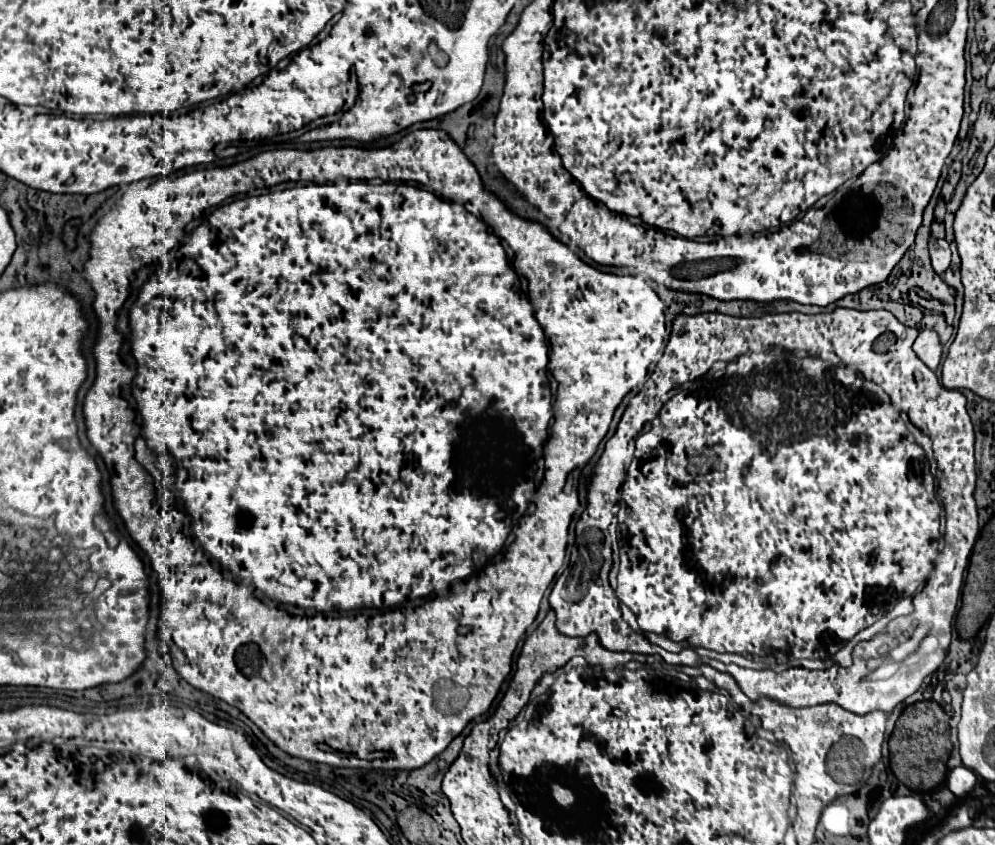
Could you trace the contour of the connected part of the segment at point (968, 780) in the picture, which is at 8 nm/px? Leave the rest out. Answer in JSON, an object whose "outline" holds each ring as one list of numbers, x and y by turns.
{"outline":[[955,767,955,769,949,771,949,775,947,775,947,787,949,787,951,793,953,793,955,797,959,797,959,799,965,799,965,797,973,791,975,783,977,783,977,777,975,777,975,773,973,773,971,769,967,769,967,767]]}

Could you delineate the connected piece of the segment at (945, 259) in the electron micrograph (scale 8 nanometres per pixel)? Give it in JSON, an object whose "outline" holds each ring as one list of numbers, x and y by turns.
{"outline":[[931,239,929,241,931,251,931,265,937,275,943,275,951,263,951,249,945,239]]}

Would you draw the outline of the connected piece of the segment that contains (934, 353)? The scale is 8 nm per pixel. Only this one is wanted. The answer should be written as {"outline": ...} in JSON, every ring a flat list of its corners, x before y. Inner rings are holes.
{"outline":[[923,329,913,345,913,351,917,353,917,357,931,369,935,371,939,361,941,361,941,353,943,353,943,345,939,341,939,335,931,329]]}

